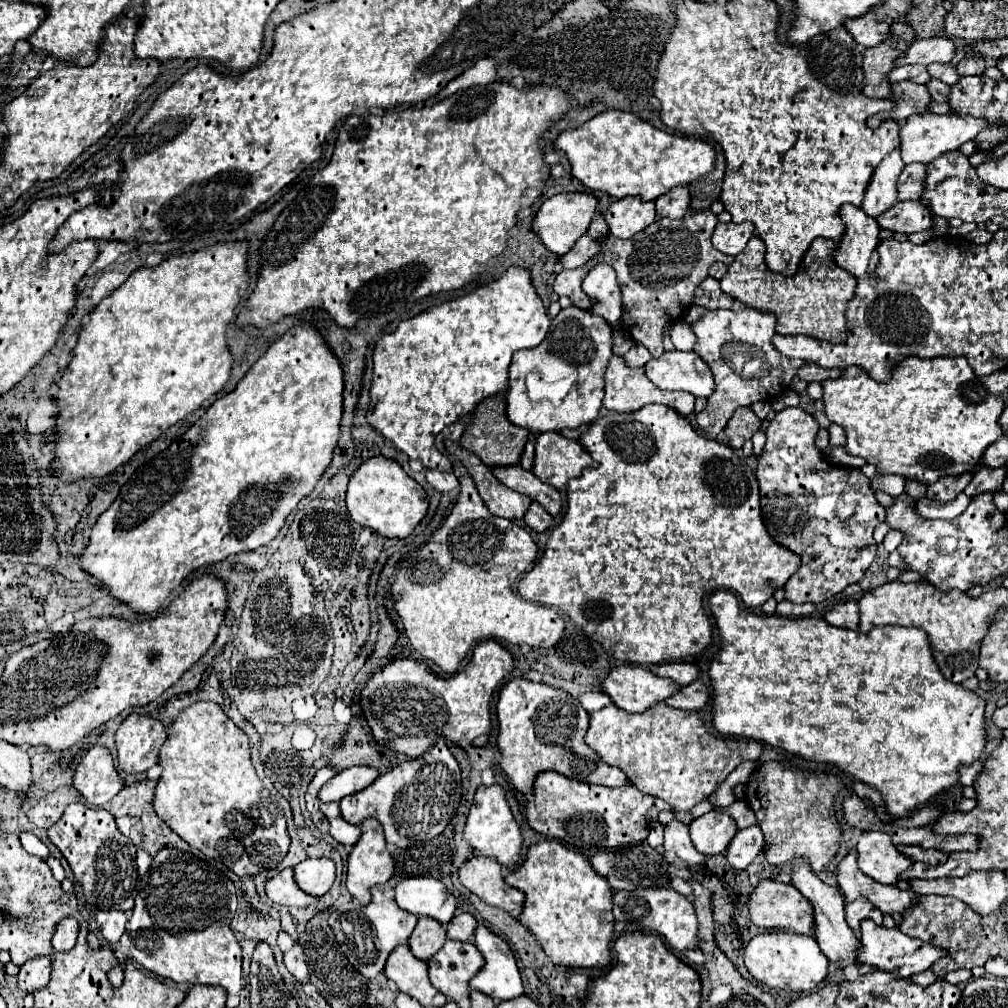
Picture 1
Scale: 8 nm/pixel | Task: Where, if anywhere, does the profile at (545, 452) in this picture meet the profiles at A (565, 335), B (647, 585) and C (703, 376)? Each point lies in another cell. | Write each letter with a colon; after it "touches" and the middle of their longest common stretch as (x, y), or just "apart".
A: touches (549, 431)
B: touches (585, 467)
C: apart

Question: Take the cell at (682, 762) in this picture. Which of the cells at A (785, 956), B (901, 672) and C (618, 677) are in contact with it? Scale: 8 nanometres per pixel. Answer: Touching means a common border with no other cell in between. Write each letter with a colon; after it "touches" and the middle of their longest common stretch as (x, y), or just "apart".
A: apart
B: touches (742, 736)
C: touches (637, 712)

